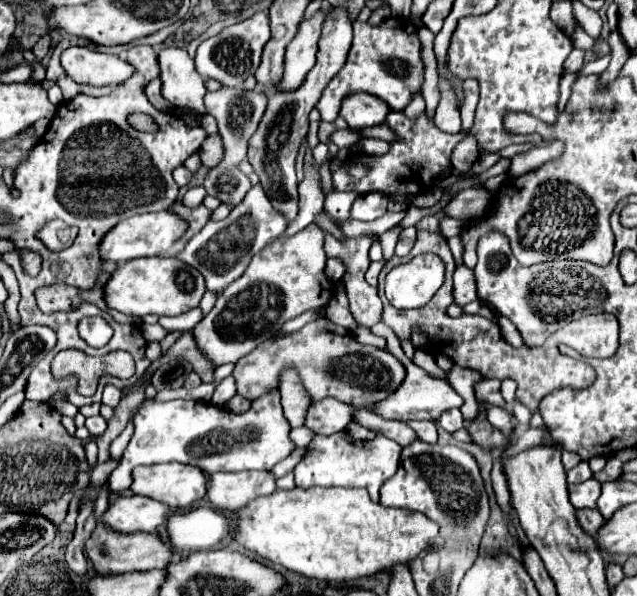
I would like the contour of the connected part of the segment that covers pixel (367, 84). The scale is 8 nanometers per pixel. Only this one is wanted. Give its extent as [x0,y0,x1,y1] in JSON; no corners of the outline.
[316,17,424,121]

